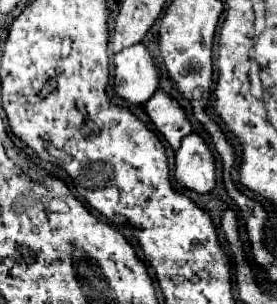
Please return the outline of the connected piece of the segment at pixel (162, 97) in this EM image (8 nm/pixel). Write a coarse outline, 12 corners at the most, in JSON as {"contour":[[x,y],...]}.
{"contour":[[165,90],[145,104],[173,150],[193,132],[183,106]]}

